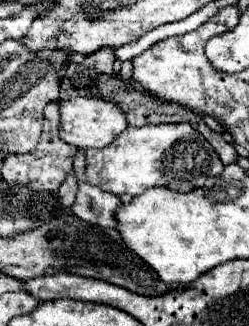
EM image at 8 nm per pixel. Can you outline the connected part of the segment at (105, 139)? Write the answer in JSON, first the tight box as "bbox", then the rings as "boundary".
{"bbox":[59,98,127,148],"boundary":[[[69,98],[61,102],[61,130],[59,136],[77,146],[77,148],[105,148],[109,146],[117,134],[121,134],[127,128],[125,114],[121,108],[117,108],[113,102],[97,100],[97,98]]]}

